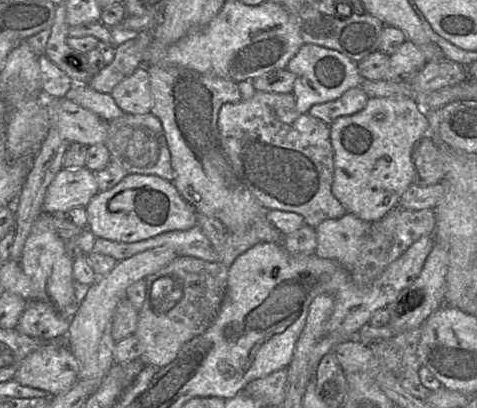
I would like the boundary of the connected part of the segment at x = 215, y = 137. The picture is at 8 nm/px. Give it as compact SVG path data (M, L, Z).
M150 65L147 67L147 71L153 98L150 113L158 118L161 123L171 156L172 183L183 199L193 205L197 213L219 219L235 233L243 233L250 229L252 223L257 219L267 219L267 210L269 209L264 208L256 200L236 174L222 147L218 130L218 114L222 105L242 100L238 83L212 74L201 74L179 66Z

